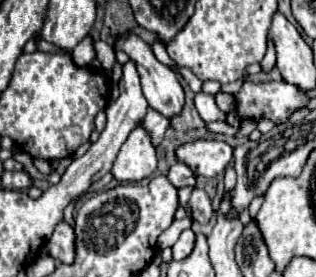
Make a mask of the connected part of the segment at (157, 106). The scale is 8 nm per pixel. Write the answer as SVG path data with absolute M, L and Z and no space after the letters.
M128 31L126 37L124 37L123 33L119 34L116 47L122 49L122 51L126 51L129 59L132 59L132 61L136 63L140 75L142 93L144 93L148 105L150 105L154 111L158 111L160 115L168 117L168 119L180 115L182 109L184 109L185 93L182 85L180 85L178 81L176 73L170 71L170 69L166 69L164 65L160 65L150 46L132 32Z

